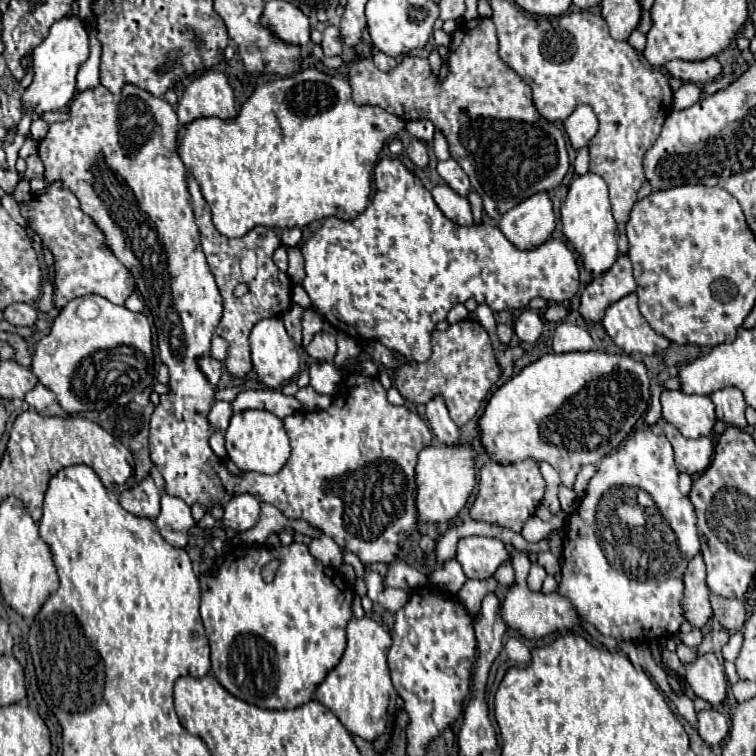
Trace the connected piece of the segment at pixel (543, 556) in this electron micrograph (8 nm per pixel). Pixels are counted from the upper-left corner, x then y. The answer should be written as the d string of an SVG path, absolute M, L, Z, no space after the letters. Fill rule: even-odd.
M539 552L535 560L537 560L539 566L545 568L547 574L557 574L561 570L561 560L555 554L551 554L551 552Z

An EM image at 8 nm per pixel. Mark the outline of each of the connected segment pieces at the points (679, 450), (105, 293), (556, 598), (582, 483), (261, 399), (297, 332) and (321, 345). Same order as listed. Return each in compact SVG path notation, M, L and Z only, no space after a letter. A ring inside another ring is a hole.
M671 424L663 426L663 434L667 436L667 440L673 446L675 464L677 464L679 472L687 472L687 474L693 476L693 474L701 474L709 466L711 456L713 456L711 438L707 438L707 436L701 436L701 438L695 438L695 440L685 438Z
M59 180L45 186L43 192L31 196L31 200L21 202L21 216L27 220L29 228L41 236L43 244L55 256L55 306L61 310L69 300L99 294L113 304L123 304L127 296L135 290L135 276L115 258L111 248L105 244L103 230L97 228L95 220L87 216L73 192L67 192Z
M515 552L511 560L513 560L513 566L515 566L515 584L511 586L509 594L505 596L503 608L501 608L503 620L507 622L509 628L517 630L525 638L543 638L549 632L571 630L571 628L579 626L579 622L577 622L579 616L577 616L577 612L573 610L573 606L567 598L563 598L557 592L555 594L537 594L537 592L531 592L527 588L525 578L527 578L529 566L531 566L527 552Z
M589 464L589 466L583 466L583 468L581 468L581 472L577 474L575 492L577 492L577 496L579 496L579 498L585 494L585 488L587 488L587 484L589 484L589 480L593 478L593 474L595 474L595 472L597 472L597 466L595 466L595 464Z
M247 390L241 392L235 400L233 400L233 410L241 412L241 410L249 410L249 408L259 408L259 410L269 410L273 412L277 418L285 418L291 412L299 412L301 404L297 398L293 396L285 396L281 390Z
M293 304L291 310L287 310L283 314L283 320L285 320L285 328L291 336L301 336L301 318L303 318L303 312L305 308L299 306L299 304Z
M317 332L311 340L311 344L307 346L309 356L323 360L323 362L333 362L333 356L337 352L335 346L335 336L331 332Z

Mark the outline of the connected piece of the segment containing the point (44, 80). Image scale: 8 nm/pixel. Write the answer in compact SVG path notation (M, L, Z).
M77 16L57 20L47 38L33 50L33 82L23 90L23 112L37 112L39 116L51 110L63 110L75 96L75 74L79 64L89 56L89 36Z

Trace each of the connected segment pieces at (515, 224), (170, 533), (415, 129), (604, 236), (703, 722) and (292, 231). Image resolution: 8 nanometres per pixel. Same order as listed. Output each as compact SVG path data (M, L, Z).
M537 192L503 214L501 232L519 248L543 244L555 228L555 212L549 192Z
M169 494L161 496L161 512L155 518L155 524L161 536L175 548L185 548L189 542L189 530L195 528L195 520L191 516L191 508Z
M413 120L407 121L406 130L416 138L422 138L425 142L433 141L435 127L430 120Z
M587 172L583 176L577 176L571 182L567 200L561 206L561 224L567 240L581 254L587 272L591 272L593 276L599 276L613 266L613 262L619 256L619 250L617 250L619 232L617 232L617 222L613 220L613 214L611 214L607 184L601 176Z
M717 708L697 712L697 722L699 722L699 726L697 726L699 736L713 748L717 748L725 740L727 732L729 732L727 716Z
M289 228L281 234L281 242L285 246L299 246L301 244L301 228Z

